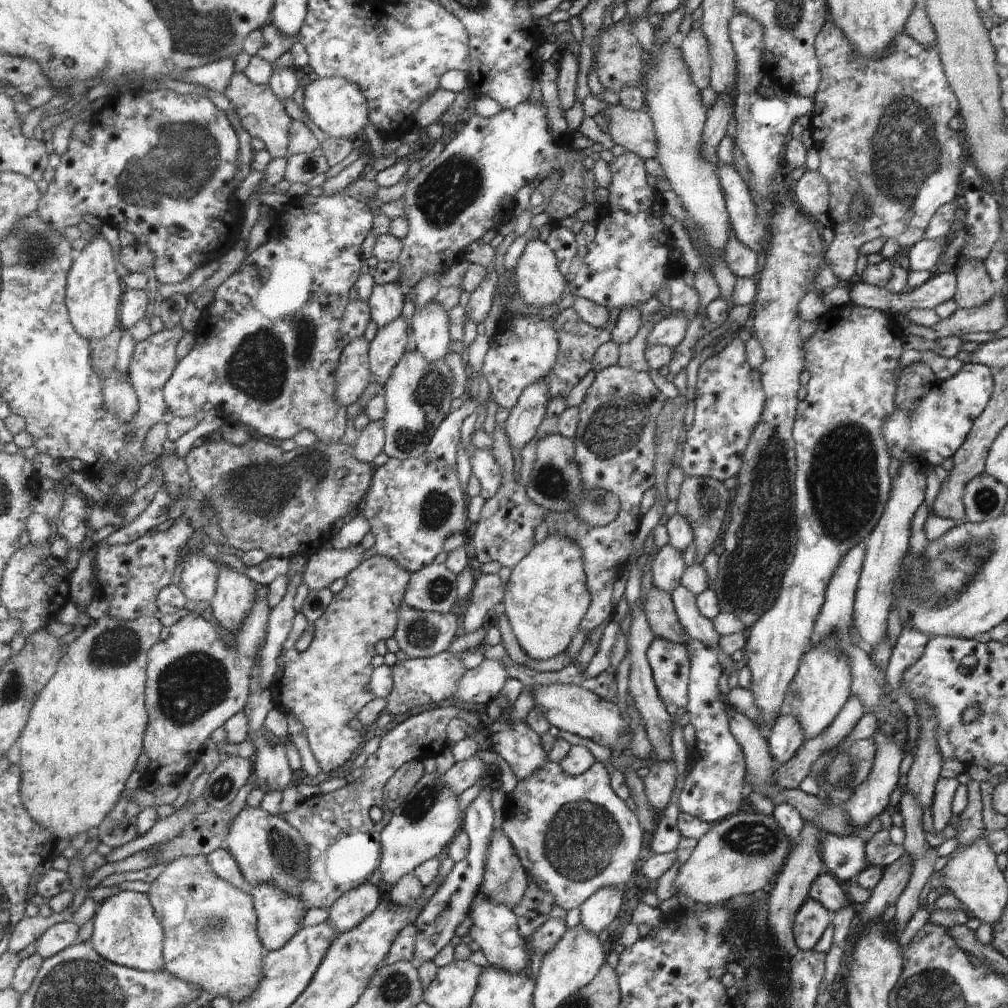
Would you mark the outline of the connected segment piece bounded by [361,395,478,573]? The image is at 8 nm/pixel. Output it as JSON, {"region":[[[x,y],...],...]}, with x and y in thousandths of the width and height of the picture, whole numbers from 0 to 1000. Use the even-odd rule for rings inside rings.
{"region":[[[462,392],[460,402],[446,410],[434,431],[430,433],[426,445],[419,452],[403,456],[388,453],[382,461],[375,464],[370,474],[370,484],[358,505],[359,510],[370,522],[368,537],[372,540],[375,551],[394,556],[408,568],[429,562],[433,554],[440,548],[440,538],[448,528],[456,526],[462,531],[469,523],[464,515],[462,488],[460,481],[456,480],[456,470],[454,470],[454,444],[458,440],[458,423],[462,415],[468,413],[472,407],[474,407],[473,397]]]}

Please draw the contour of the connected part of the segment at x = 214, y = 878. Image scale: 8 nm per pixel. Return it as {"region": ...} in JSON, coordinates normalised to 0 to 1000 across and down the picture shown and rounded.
{"region":[[[204,848],[186,849],[167,859],[151,876],[148,888],[164,918],[164,960],[173,968],[200,979],[212,988],[224,988],[231,997],[250,991],[263,972],[265,940],[257,928],[257,905],[248,883],[216,869]]]}

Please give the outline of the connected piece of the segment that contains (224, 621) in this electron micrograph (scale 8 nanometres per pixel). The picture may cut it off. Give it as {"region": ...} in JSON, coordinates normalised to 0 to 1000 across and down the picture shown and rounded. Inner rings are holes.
{"region":[[[219,559],[219,574],[216,589],[209,597],[212,611],[223,624],[229,628],[237,628],[251,609],[258,593],[259,581],[223,559]]]}

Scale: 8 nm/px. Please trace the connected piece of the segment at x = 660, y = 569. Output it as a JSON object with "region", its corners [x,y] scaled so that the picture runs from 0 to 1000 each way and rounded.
{"region":[[[664,538],[651,552],[648,561],[649,579],[668,589],[678,579],[678,571],[683,563],[679,548]]]}

